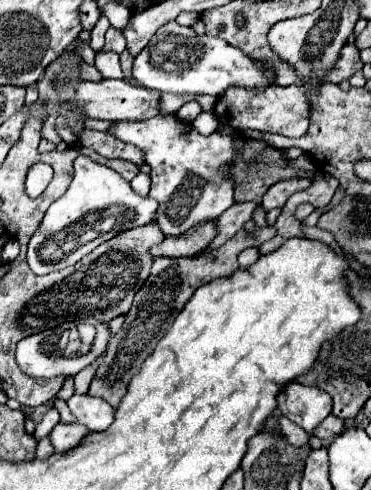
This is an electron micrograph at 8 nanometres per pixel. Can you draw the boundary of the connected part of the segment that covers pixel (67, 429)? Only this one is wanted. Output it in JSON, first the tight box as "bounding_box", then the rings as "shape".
{"bounding_box":[50,424,88,452],"shape":[[[56,424],[50,432],[50,440],[54,446],[54,452],[66,452],[82,442],[82,438],[88,434],[88,430],[82,424]]]}

